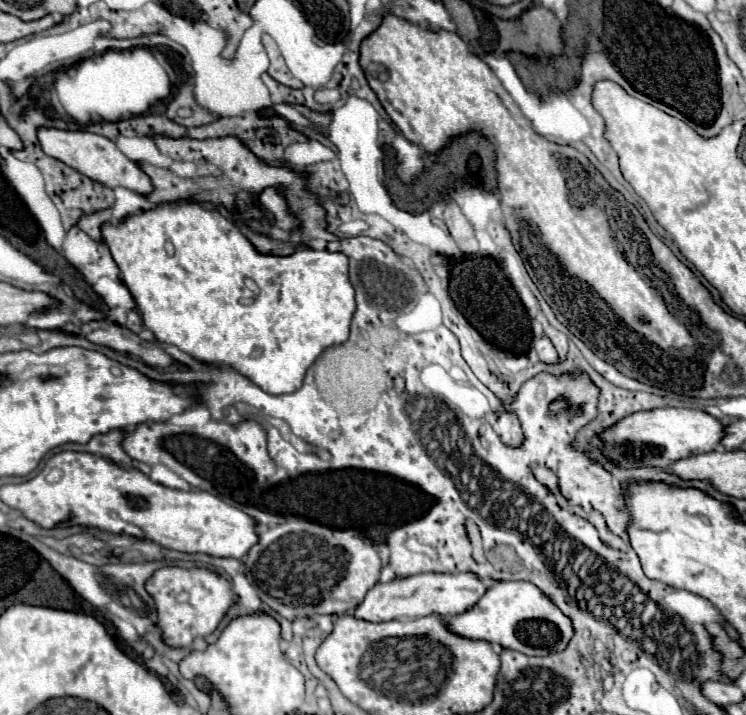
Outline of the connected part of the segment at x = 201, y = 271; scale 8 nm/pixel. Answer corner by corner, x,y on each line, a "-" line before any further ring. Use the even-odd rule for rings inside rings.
162,204
156,206
154,210
142,212
138,216
128,216
122,222
118,222
116,226
112,224
104,224
104,242
108,244
114,262
120,268
120,278
126,284
126,288
130,290
130,294
136,300
136,306
142,314
142,322
148,330
154,332
156,340
164,342
164,344
172,344
176,348
180,348
182,352
190,354
192,358
206,362
206,364
224,364
230,366
232,370
236,370
238,374
246,376
248,380
252,380
256,386
260,386
264,392
268,394
288,394
288,392
296,392
302,386
304,374
306,370
312,366
312,362
330,346
342,344
348,340
348,332
350,332
350,320
352,314
356,310
356,302
354,302
354,288
350,284
348,278
348,258
344,254
332,254
332,252
316,252
316,250
298,250
296,254
288,256
288,258
276,258
276,256
262,256
258,254
252,244
246,240
246,236
226,218
220,216
216,210
208,210
200,204
184,204
182,208
174,208
172,204
-
172,242
174,246
174,256
168,258
164,244

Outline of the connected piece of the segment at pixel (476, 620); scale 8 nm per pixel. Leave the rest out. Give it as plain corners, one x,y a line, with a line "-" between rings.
496,582
484,592
474,608
452,616
446,622
446,628
456,636
500,644
502,648
512,648
528,656
562,652
572,638
570,620
534,584
528,582

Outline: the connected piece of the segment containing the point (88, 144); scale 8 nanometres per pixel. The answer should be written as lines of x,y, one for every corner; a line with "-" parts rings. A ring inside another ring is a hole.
42,128
42,130
38,132
38,140
40,140
40,144
42,144
42,150
44,150
48,156
52,156
52,158
56,158
56,160
68,164
70,168
74,168
74,170
80,172
82,176
86,176
86,178
90,178
90,180
94,180
94,182
106,186
106,188
118,188
118,186
122,186
122,188
132,190
132,192
142,194
142,196
148,196
148,194
152,192
152,182
150,182
150,178
142,172
142,168
140,168
134,160
126,158
126,156
118,150
118,146
116,146
112,140
104,138
104,136
92,134
92,132
82,132
82,130
70,132
70,130

